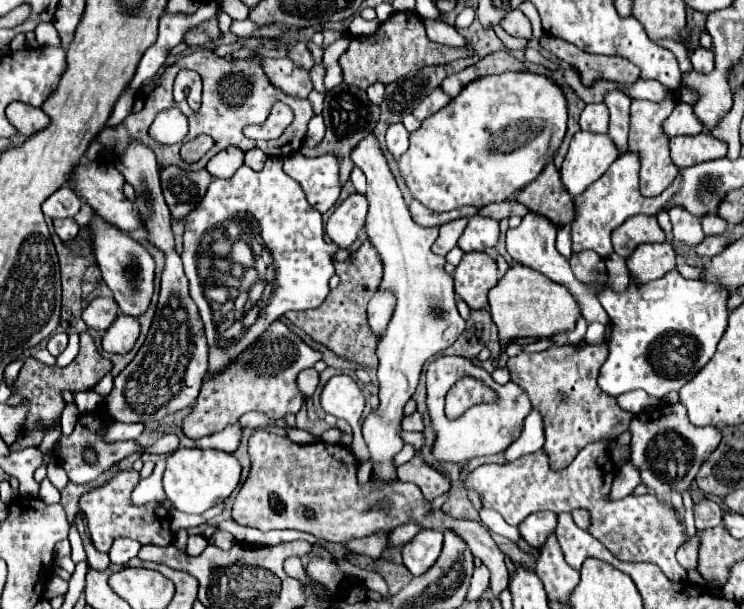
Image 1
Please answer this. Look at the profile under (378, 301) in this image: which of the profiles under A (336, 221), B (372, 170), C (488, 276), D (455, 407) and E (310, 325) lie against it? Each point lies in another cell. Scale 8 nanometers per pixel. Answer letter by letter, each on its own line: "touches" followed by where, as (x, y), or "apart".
A: apart
B: touches (392, 309)
C: apart
D: apart
E: touches (367, 316)

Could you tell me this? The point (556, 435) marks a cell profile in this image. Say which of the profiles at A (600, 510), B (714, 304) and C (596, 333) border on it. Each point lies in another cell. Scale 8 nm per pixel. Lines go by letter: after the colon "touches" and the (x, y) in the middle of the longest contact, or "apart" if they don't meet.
A: touches (574, 457)
B: touches (598, 375)
C: touches (595, 343)

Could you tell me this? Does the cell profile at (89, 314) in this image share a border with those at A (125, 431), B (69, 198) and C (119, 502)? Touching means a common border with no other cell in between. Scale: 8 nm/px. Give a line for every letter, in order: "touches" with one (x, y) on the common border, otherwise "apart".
A: apart
B: apart
C: apart

